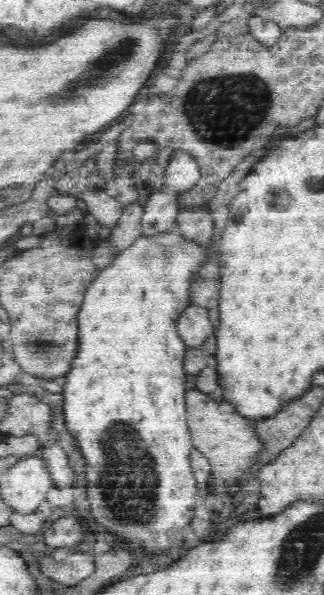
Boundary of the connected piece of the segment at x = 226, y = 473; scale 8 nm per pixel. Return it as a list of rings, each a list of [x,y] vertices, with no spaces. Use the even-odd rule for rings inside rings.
[[[198,388],[185,391],[185,408],[187,411],[187,430],[192,448],[210,460],[216,479],[228,479],[236,477],[236,473],[249,473],[249,465],[252,459],[258,455],[260,444],[248,421],[244,421],[237,415],[235,417],[225,416],[218,409],[218,403]]]

